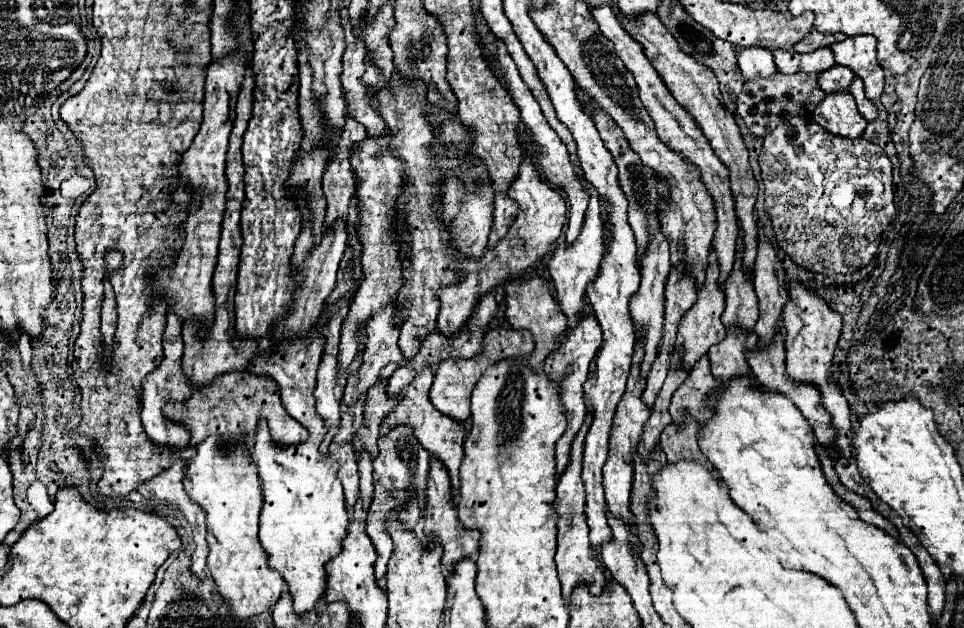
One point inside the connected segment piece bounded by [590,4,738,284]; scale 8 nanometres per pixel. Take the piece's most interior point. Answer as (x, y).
(677, 129)

